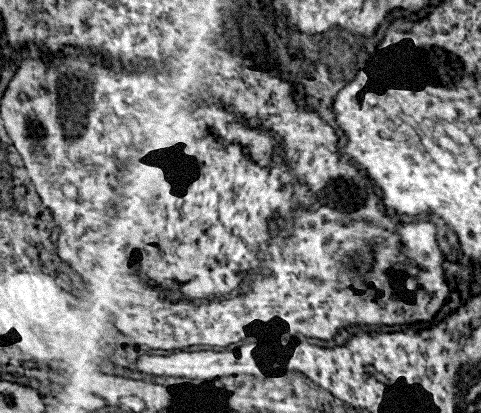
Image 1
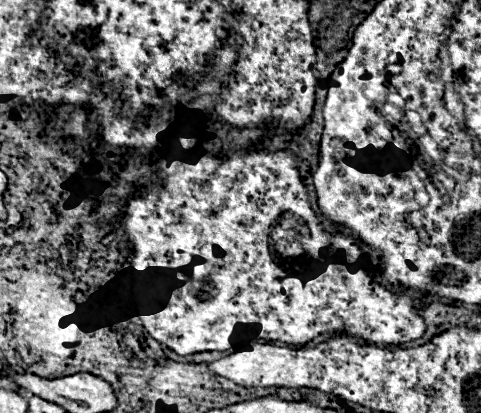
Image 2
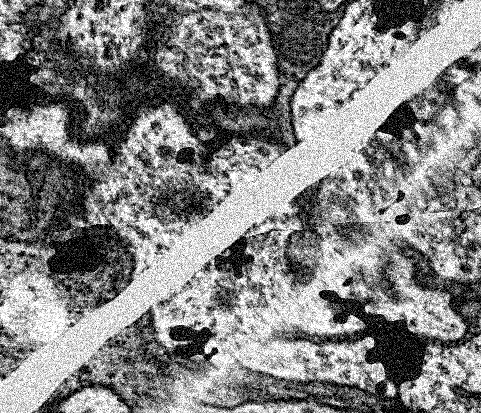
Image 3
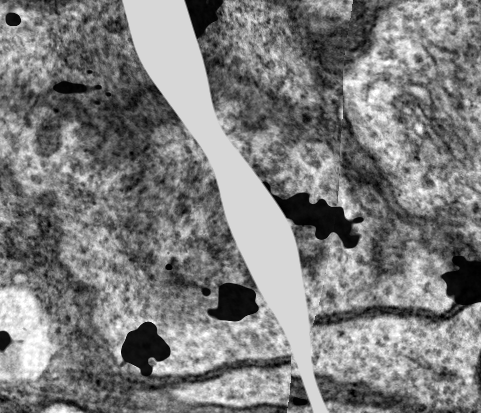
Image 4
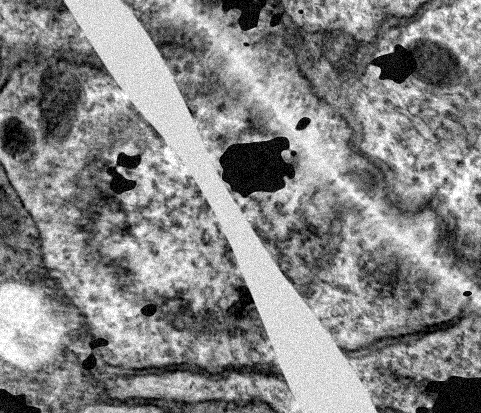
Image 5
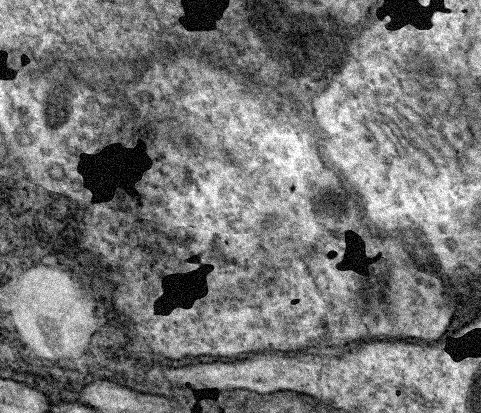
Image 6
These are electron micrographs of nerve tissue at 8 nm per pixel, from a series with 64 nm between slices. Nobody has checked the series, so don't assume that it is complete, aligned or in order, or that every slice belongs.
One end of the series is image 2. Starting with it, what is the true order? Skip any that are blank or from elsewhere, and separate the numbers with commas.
2, 3, 4, 6, 1, 5

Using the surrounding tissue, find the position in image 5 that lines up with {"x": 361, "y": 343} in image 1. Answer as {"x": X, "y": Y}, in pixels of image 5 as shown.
{"x": 388, "y": 345}

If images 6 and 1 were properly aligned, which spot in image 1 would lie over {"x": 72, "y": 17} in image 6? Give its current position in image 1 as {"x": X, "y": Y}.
{"x": 83, "y": 22}

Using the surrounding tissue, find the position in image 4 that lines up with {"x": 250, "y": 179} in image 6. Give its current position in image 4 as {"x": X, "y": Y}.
{"x": 283, "y": 188}

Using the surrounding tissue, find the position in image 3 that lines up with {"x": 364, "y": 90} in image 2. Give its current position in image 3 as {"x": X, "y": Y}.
{"x": 334, "y": 89}

